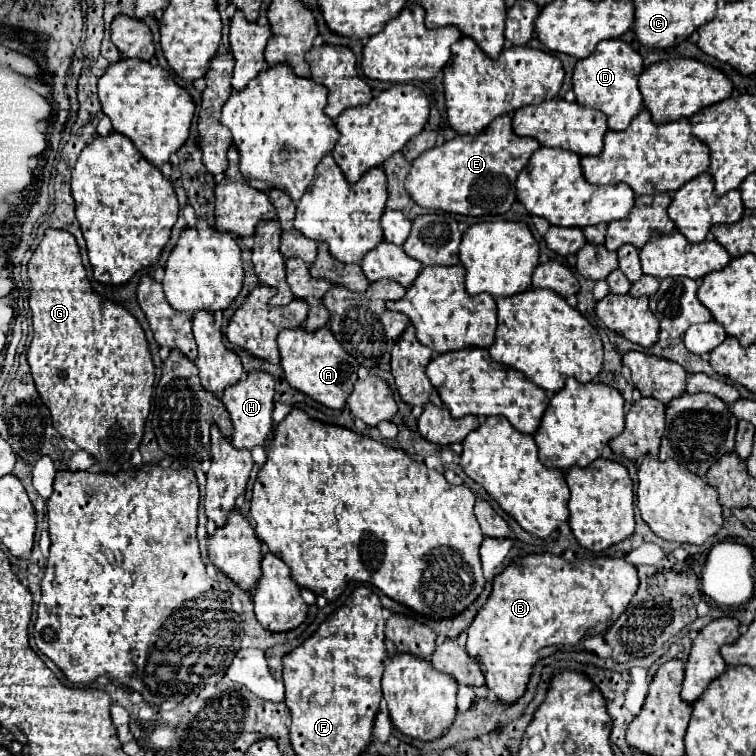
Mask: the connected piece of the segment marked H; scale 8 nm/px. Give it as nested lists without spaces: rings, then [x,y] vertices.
[[[250,370],[244,380],[238,380],[238,384],[232,384],[222,392],[220,400],[226,406],[232,424],[234,424],[234,434],[230,442],[234,448],[248,448],[252,450],[254,446],[264,446],[266,438],[272,432],[272,408],[274,408],[274,376],[264,370]]]

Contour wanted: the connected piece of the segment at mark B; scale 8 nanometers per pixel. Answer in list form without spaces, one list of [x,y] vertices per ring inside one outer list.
[[[526,554],[494,578],[492,592],[476,612],[466,650],[484,666],[486,686],[502,700],[518,700],[528,684],[532,666],[548,654],[536,654],[544,646],[578,650],[584,638],[604,634],[626,610],[638,590],[638,570],[624,558],[600,556],[574,564],[554,554]]]

